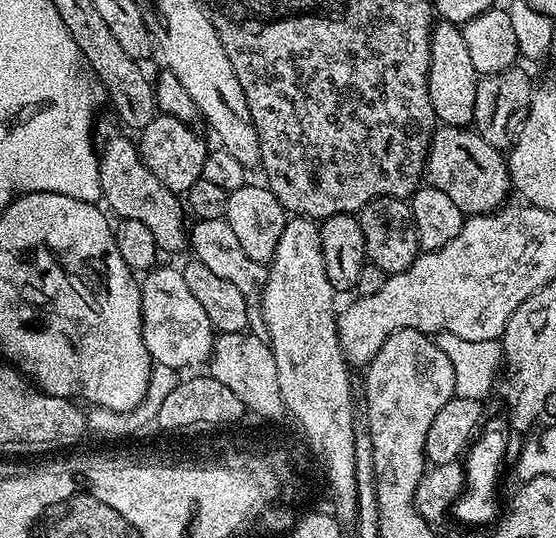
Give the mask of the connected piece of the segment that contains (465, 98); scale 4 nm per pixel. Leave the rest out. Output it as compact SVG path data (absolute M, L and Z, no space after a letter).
M439 22L431 29L431 61L427 85L429 102L435 111L436 121L449 128L465 128L474 121L477 86L480 77L475 71L469 50L465 47L460 25Z

